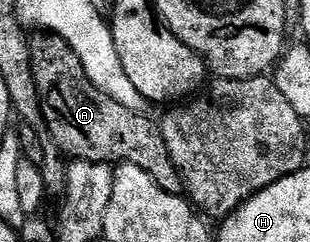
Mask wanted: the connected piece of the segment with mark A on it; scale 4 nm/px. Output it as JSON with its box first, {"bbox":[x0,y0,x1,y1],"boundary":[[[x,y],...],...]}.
{"bbox":[30,32,183,192],"boundary":[[[35,32],[30,37],[30,58],[50,137],[67,158],[101,165],[135,165],[148,171],[164,191],[183,192],[182,174],[172,163],[161,128],[155,122],[153,125],[145,112],[124,107],[124,103],[116,103],[116,99],[97,89],[92,79],[88,79],[84,63],[67,41],[54,33]]]}

